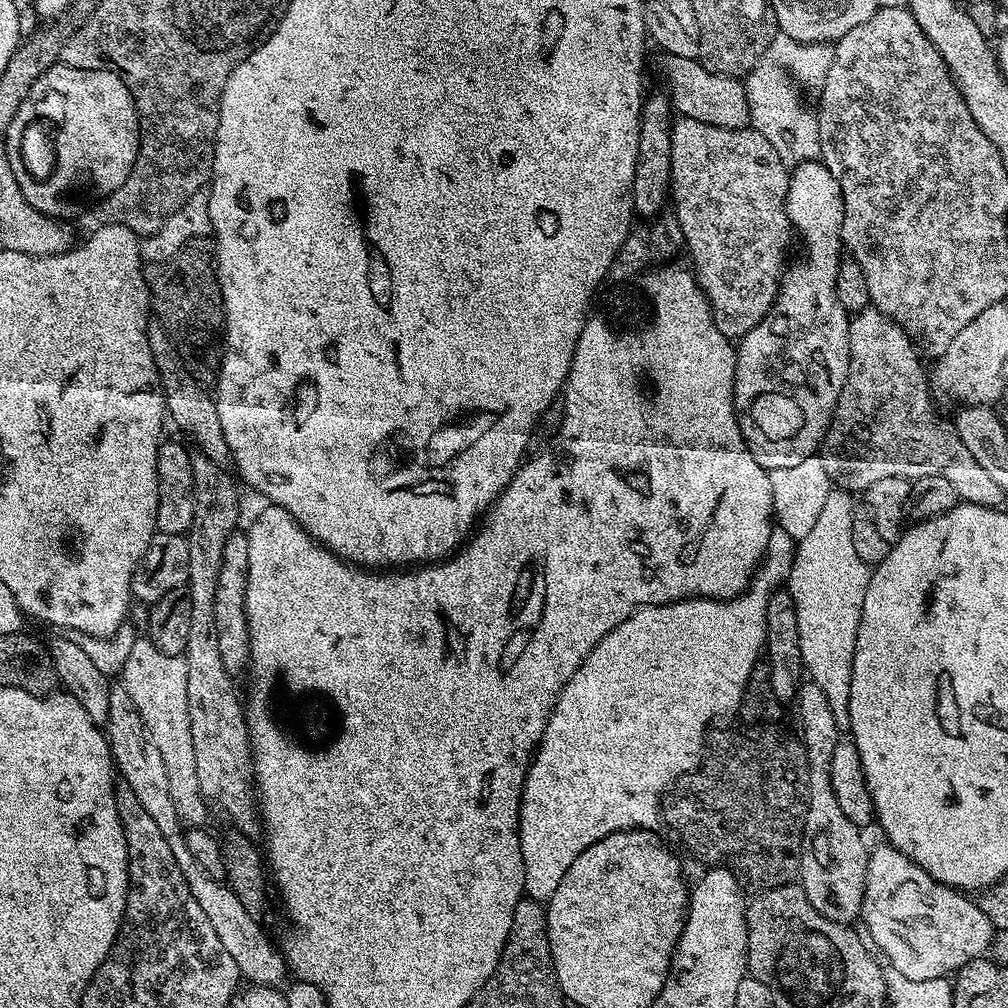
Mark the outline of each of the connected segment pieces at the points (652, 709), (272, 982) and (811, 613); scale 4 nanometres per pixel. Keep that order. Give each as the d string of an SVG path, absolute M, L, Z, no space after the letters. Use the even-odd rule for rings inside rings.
M741 596L725 602L693 598L690 600L681 600L678 604L669 604L659 608L642 608L639 612L635 612L628 620L624 620L619 624L613 632L606 634L606 638L602 638L602 642L598 642L598 646L594 646L594 650L584 659L584 665L574 674L574 678L570 678L568 685L566 685L565 688L561 690L560 695L556 697L556 705L550 714L546 730L540 739L540 746L534 753L534 759L528 770L528 777L524 780L524 791L520 793L520 849L522 850L522 862L524 863L524 890L527 899L537 902L547 902L551 900L554 890L558 890L558 886L562 882L564 875L572 869L574 862L579 860L580 856L583 855L592 844L597 844L600 840L607 836L613 836L616 832L624 832L626 830L624 822L628 820L628 814L626 814L628 810L626 810L626 802L624 802L624 800L626 800L626 790L628 790L628 772L640 772L640 744L644 744L648 738L650 738L650 744L654 744L652 740L658 740L658 744L660 744L660 748L662 748L662 754L658 754L658 762L664 762L664 766L662 766L658 772L666 774L666 778L668 778L670 774L676 774L676 772L691 768L692 764L696 762L697 753L700 752L700 737L704 730L705 721L708 721L709 717L716 716L717 713L727 716L735 713L737 709L739 709L741 700L744 697L744 691L747 690L747 682L751 676L751 671L754 670L757 663L758 662L752 658L752 612L748 612L748 604L744 604L744 600Z
M182 834L166 840L168 846L170 846L170 852L175 861L178 862L179 869L182 870L183 877L186 878L187 885L190 886L190 892L194 896L194 900L198 902L198 906L206 914L210 926L213 926L214 932L221 939L222 946L234 958L241 977L246 980L249 979L254 982L253 985L259 987L274 988L280 985L278 983L288 974L287 961L284 959L283 953L263 932L253 913L233 894L229 886L223 881L210 878L202 870L198 862L195 861L189 846L186 845L186 840Z
M831 490L826 495L826 502L823 503L818 522L815 522L814 528L805 537L798 540L794 571L794 583L796 582L794 599L800 635L800 657L804 660L803 671L807 679L822 690L822 694L826 696L826 702L830 702L830 710L834 714L836 724L842 730L848 728L852 663L858 638L858 626L862 618L862 602L866 598L870 575L869 566L858 558L853 545L852 520L857 507L853 493Z

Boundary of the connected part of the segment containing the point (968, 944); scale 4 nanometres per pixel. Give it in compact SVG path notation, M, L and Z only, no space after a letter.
M882 844L869 853L861 915L873 942L886 956L892 970L908 981L943 979L958 972L962 966L981 959L987 953L995 932L979 903L957 889L937 883L914 861L889 844Z

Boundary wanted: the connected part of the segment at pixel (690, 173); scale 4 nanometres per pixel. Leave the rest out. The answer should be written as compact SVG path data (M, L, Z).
M680 116L672 121L672 183L670 185L670 208L674 213L678 226L684 235L683 247L688 248L690 261L694 269L697 284L700 291L708 300L708 306L712 310L712 322L722 335L729 338L742 338L754 326L762 322L764 315L772 308L777 294L780 292L780 277L785 271L784 255L788 252L788 232L790 236L790 225L788 214L784 211L784 199L788 193L789 173L778 158L776 151L770 142L760 132L751 127L746 128L722 128L710 126L698 122L692 118Z

